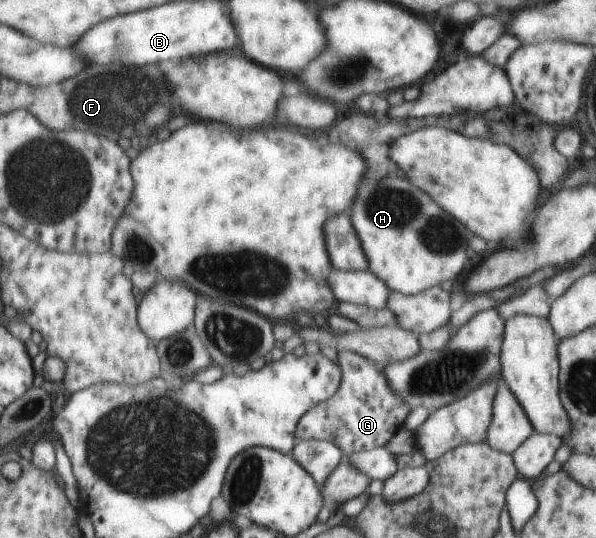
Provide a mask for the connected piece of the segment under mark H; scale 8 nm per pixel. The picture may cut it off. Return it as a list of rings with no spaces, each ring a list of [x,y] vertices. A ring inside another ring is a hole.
[[[391,165],[379,171],[373,169],[369,175],[363,173],[363,183],[352,199],[355,203],[350,207],[350,223],[355,223],[354,232],[366,255],[366,269],[391,292],[409,295],[457,277],[465,265],[465,247],[472,233],[401,177],[400,173],[391,173]]]

